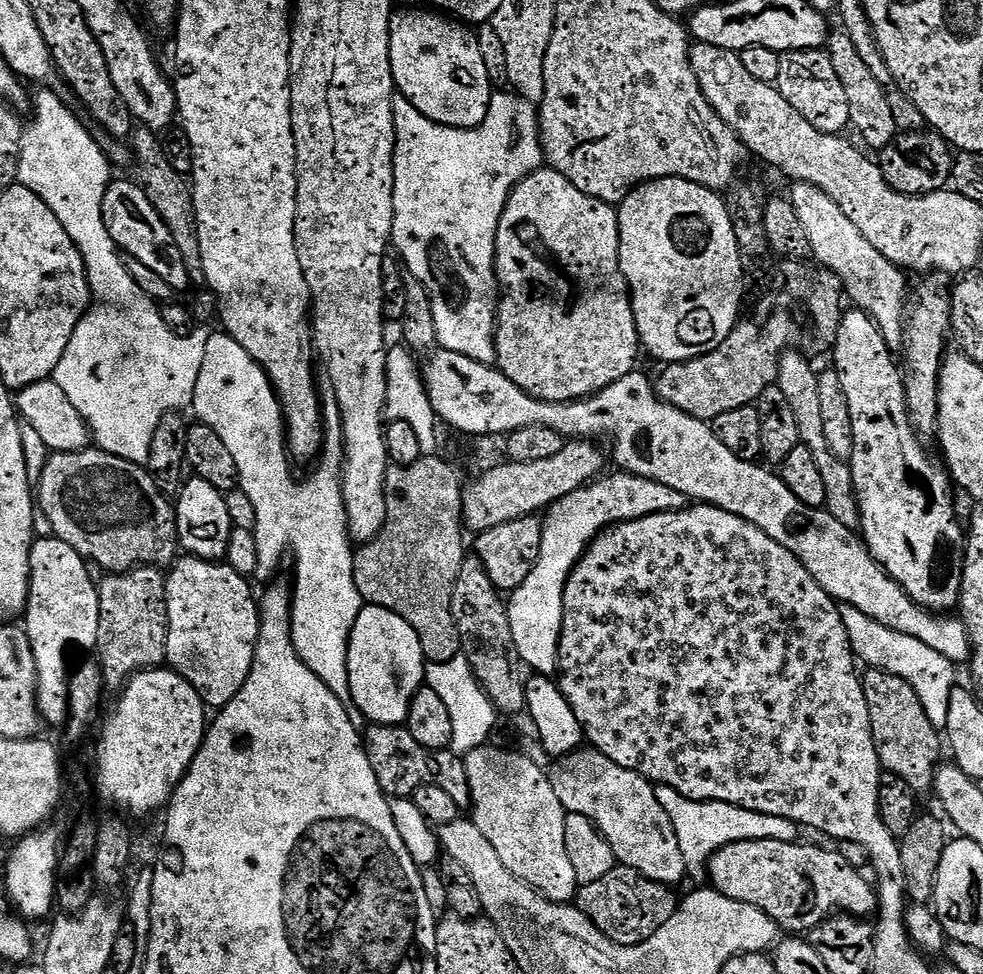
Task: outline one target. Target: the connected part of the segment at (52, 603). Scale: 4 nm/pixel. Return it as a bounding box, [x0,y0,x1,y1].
[24,534,100,727]

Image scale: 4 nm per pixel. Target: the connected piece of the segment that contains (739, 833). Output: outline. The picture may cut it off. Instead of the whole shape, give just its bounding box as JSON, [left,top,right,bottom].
[655,785,797,879]

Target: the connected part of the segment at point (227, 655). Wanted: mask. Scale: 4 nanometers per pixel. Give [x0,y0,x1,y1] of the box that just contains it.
[166,554,260,709]

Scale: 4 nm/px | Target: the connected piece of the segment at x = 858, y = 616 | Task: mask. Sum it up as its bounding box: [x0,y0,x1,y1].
[838,604,958,730]

